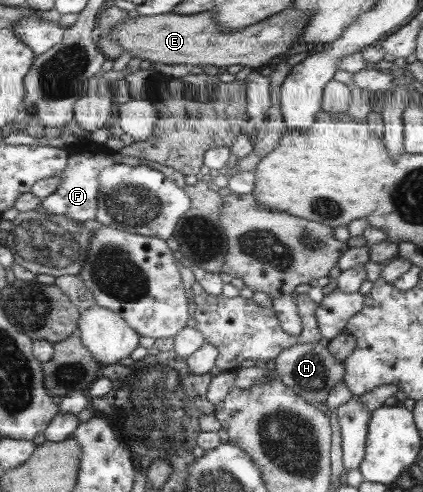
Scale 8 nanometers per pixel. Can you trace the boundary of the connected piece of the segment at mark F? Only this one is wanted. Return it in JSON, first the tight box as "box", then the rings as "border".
{"box":[40,138,117,222],"border":[[[81,138],[73,145],[63,148],[68,157],[66,168],[61,172],[58,186],[54,192],[41,201],[40,208],[47,210],[48,214],[56,214],[57,217],[68,217],[78,222],[94,220],[98,212],[99,172],[107,166],[117,162],[112,159],[113,152],[106,146],[96,145],[92,142],[84,142]]]}

